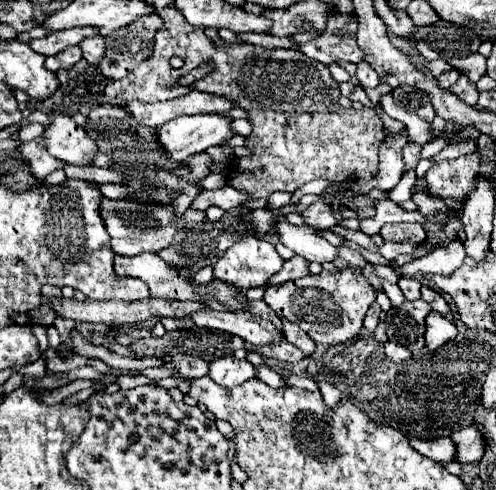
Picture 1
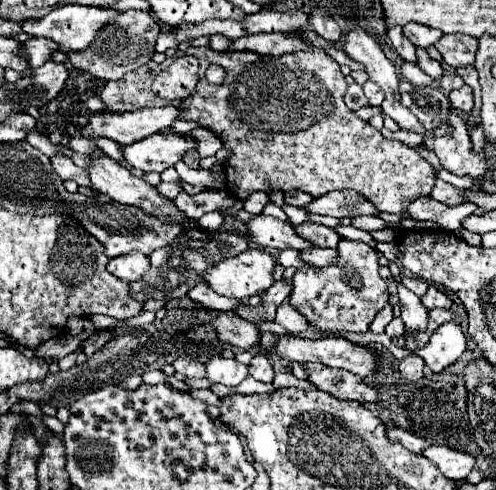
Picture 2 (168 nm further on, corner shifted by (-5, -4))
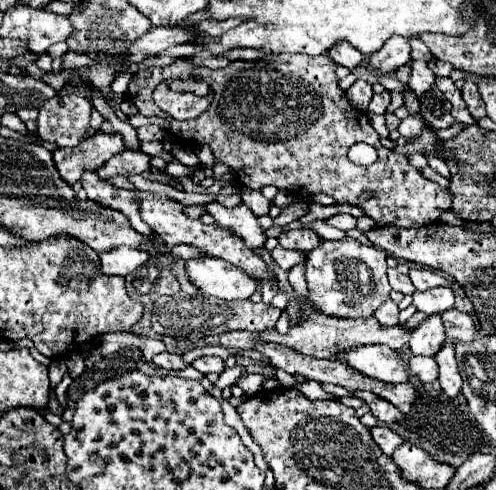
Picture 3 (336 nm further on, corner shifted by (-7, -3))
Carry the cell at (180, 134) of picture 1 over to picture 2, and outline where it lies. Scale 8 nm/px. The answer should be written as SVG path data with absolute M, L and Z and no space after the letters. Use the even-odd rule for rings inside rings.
M164 130L154 136L142 138L136 144L124 146L124 160L142 172L164 172L184 158L184 154L196 148L196 138L188 134L178 134L174 130Z

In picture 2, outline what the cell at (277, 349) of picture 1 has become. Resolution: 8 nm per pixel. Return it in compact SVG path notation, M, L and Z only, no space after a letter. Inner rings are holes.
M316 362L302 364L308 380L316 384L316 388L340 398L340 400L356 400L360 404L376 402L378 392L364 384L360 376L354 376L352 372L346 372L344 368L330 368Z

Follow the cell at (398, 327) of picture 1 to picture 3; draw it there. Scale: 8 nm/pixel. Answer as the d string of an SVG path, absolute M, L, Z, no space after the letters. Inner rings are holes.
M446 311L442 313L442 321L446 325L446 335L448 339L456 341L472 341L476 337L476 325L468 313L462 311Z

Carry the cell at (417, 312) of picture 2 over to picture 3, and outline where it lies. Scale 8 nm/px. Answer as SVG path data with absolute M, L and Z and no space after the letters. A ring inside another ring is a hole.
M432 315L426 319L422 325L418 325L412 333L412 343L410 349L414 355L424 355L424 357L434 357L442 345L446 343L446 333L440 315Z

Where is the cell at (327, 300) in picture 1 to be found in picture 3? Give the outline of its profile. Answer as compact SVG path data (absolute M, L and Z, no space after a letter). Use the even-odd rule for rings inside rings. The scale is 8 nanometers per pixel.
M354 239L322 241L308 253L306 259L308 299L318 311L332 317L370 317L390 297L386 277L386 253L372 245L362 245ZM338 265L338 271L336 271Z

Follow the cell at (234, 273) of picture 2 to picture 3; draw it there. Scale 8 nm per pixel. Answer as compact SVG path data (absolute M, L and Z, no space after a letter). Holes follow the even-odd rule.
M196 257L186 261L186 273L194 287L202 293L234 301L234 299L248 299L252 293L260 289L260 283L252 283L244 271L236 271L232 263L224 263L222 259L212 257Z

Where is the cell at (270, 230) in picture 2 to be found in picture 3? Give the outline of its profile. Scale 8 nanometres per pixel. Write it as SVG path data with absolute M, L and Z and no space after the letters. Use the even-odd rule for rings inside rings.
M210 203L210 205L204 207L204 211L208 215L212 215L214 221L220 227L224 227L224 229L232 231L234 235L238 235L248 247L252 247L252 249L264 247L266 237L262 233L262 229L258 227L258 217L244 203L234 207L234 209L226 209L220 203Z

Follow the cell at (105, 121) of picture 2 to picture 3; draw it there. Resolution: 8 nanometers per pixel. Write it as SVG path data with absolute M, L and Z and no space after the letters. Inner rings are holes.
M98 131L94 137L88 137L74 149L58 149L54 157L54 165L60 173L60 177L68 183L74 185L80 181L80 175L84 171L96 171L100 169L112 155L124 149L122 137L116 135L106 135Z

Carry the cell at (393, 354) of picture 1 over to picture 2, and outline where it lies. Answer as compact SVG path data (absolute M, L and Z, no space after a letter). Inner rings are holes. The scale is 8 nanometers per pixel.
M416 354L402 358L400 364L398 364L400 374L402 374L406 380L414 380L414 382L422 378L422 368L424 368L424 362L422 362L422 358L416 356Z

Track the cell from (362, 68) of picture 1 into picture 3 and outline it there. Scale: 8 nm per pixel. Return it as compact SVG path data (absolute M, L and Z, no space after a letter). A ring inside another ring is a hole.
M386 91L386 93L380 93L380 95L372 97L368 111L374 113L374 115L384 115L386 109L388 109L388 105L390 105L390 93Z

